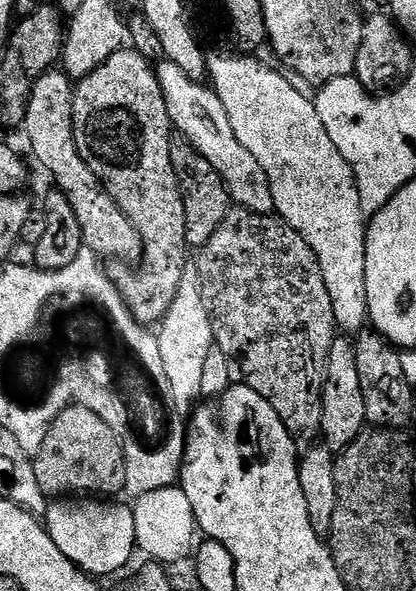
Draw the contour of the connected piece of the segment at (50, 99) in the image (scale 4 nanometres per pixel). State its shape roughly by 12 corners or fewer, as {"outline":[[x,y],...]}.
{"outline":[[74,83],[33,85],[23,123],[37,162],[79,220],[81,241],[133,264],[140,234],[75,144]]}

